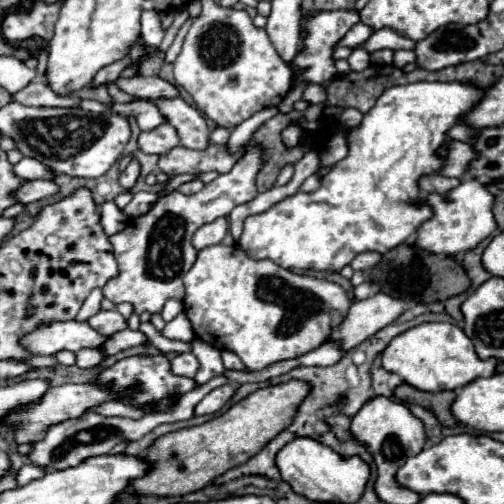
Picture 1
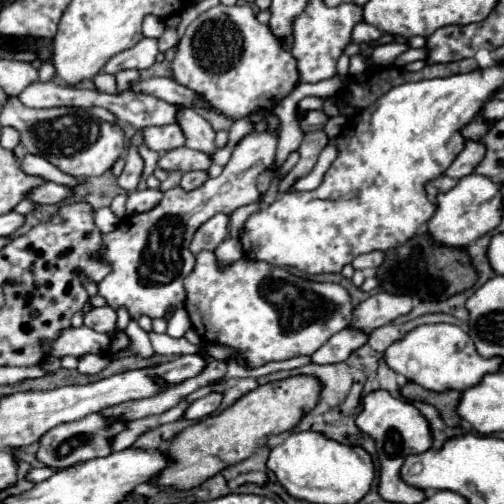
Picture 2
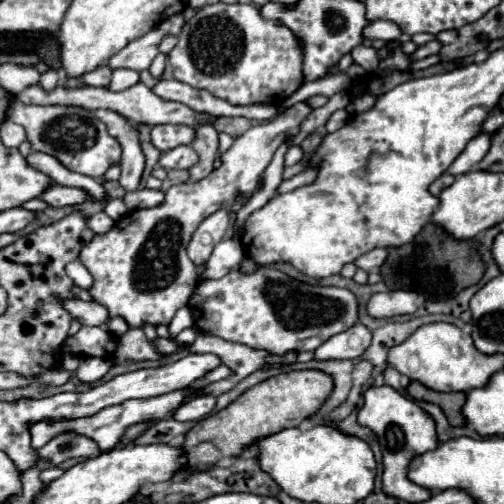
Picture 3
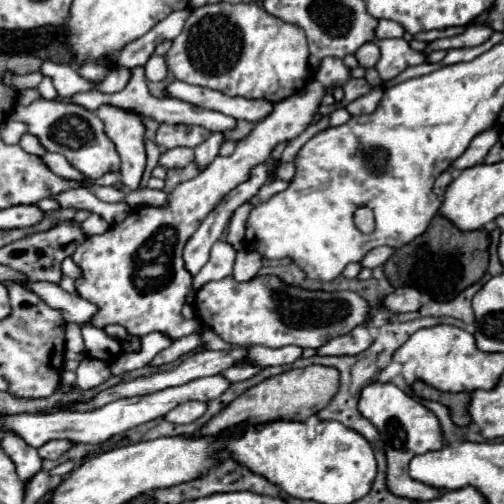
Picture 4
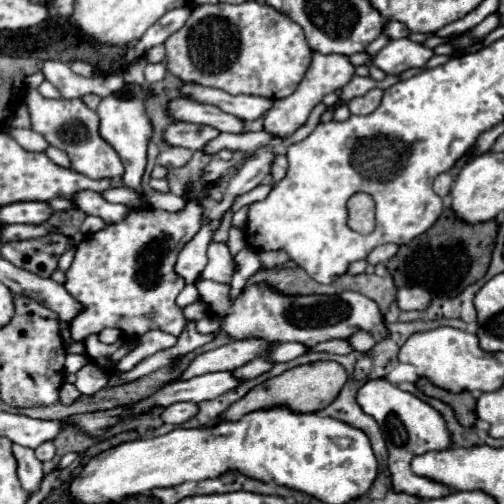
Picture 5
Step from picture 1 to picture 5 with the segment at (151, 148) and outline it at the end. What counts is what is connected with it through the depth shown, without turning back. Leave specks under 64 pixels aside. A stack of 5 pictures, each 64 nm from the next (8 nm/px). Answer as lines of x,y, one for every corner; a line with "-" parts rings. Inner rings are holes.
174,122
164,138
172,146
184,146
188,150
202,150
210,140
214,140
220,132
212,126
190,124
190,122

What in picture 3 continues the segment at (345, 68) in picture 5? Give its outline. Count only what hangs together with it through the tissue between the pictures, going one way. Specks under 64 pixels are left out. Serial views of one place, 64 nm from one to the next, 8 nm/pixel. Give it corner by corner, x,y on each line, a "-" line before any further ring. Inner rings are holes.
298,102
278,112
272,120
252,126
234,140
228,152
220,154
220,168
214,168
210,176
198,182
172,186
162,204
134,210
124,216
124,220
118,220
110,232
94,236
78,254
78,260
94,276
94,282
88,288
94,302
102,304
110,318
122,316
130,328
144,328
146,324
168,326
174,314
188,304
196,286
198,272
186,256
186,246
194,230
206,216
222,206
236,212
246,202
234,200
238,192
246,198
254,194
256,184
278,146
300,132
300,124
310,112
312,106
308,102

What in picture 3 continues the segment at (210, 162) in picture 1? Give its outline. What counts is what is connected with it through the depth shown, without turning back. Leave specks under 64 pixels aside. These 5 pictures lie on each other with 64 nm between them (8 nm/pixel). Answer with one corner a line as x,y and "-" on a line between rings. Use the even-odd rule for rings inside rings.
178,146
174,150
164,152
160,156
158,164
162,168
166,168
166,170
170,170
170,168
190,168
190,166
196,164
196,160
198,160
198,156
196,156
194,148
190,148
190,146

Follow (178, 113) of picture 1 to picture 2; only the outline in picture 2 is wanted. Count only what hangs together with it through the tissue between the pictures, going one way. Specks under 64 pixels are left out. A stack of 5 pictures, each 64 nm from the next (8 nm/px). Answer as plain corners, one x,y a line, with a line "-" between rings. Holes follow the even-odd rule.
184,108
180,112
178,124
184,128
186,146
188,148
200,150
206,156
212,156
216,152
216,144
214,144
216,132
214,132
214,128
202,116
196,114
194,108

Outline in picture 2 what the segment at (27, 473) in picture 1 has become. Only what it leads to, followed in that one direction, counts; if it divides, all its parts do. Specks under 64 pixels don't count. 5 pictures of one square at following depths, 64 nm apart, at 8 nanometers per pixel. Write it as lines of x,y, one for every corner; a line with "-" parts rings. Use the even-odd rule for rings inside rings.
42,466
42,468
34,468
34,470
30,470
26,478
28,478
28,480
34,480
34,482
44,482
44,480
48,480
54,472
56,472
54,468

